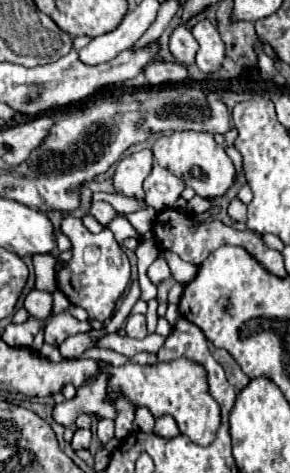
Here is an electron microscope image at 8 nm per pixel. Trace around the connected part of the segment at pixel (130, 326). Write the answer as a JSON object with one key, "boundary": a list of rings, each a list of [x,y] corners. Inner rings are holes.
{"boundary":[[[131,315],[125,323],[127,337],[133,339],[143,339],[147,335],[147,325],[145,325],[145,315]]]}

